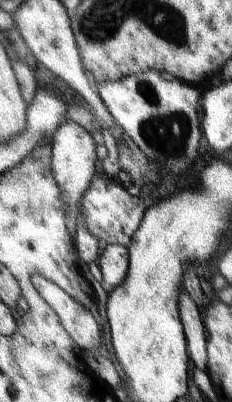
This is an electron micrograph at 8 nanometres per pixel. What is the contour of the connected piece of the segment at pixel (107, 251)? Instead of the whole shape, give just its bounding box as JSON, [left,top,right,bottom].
[96,244,129,291]

